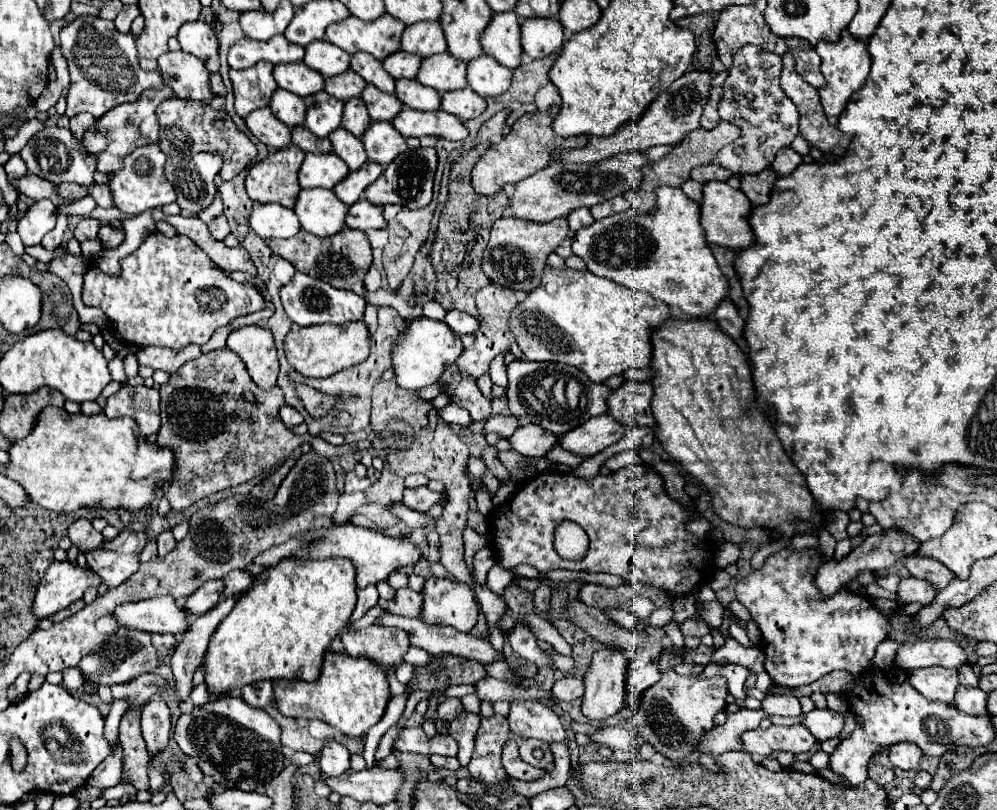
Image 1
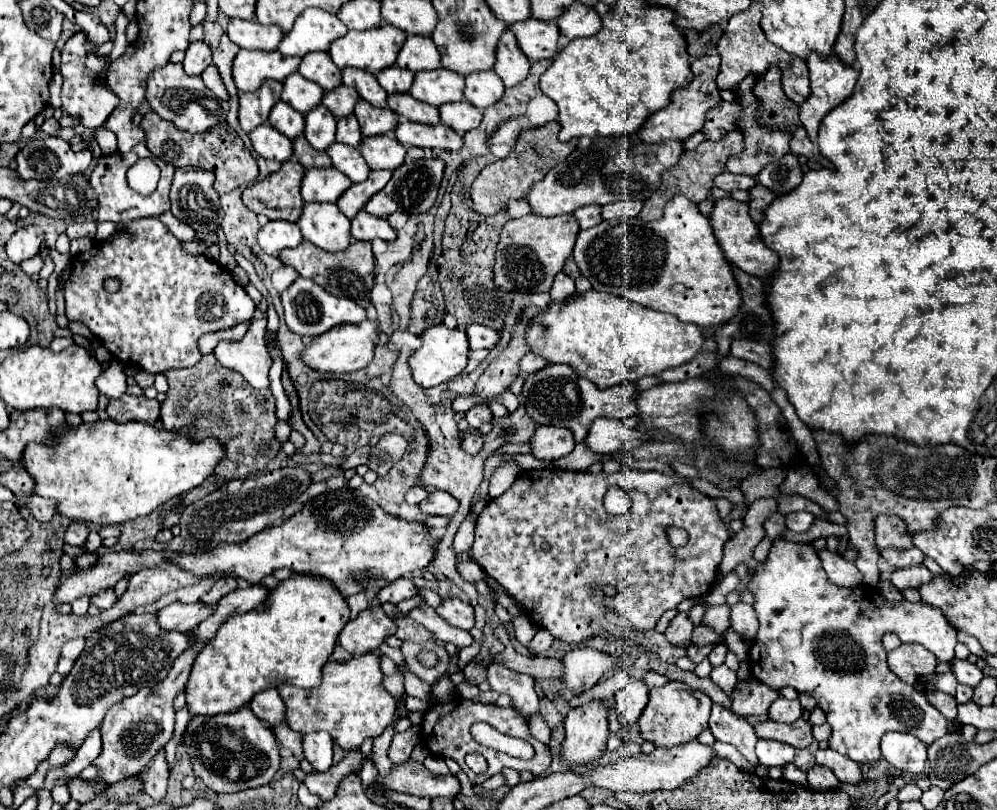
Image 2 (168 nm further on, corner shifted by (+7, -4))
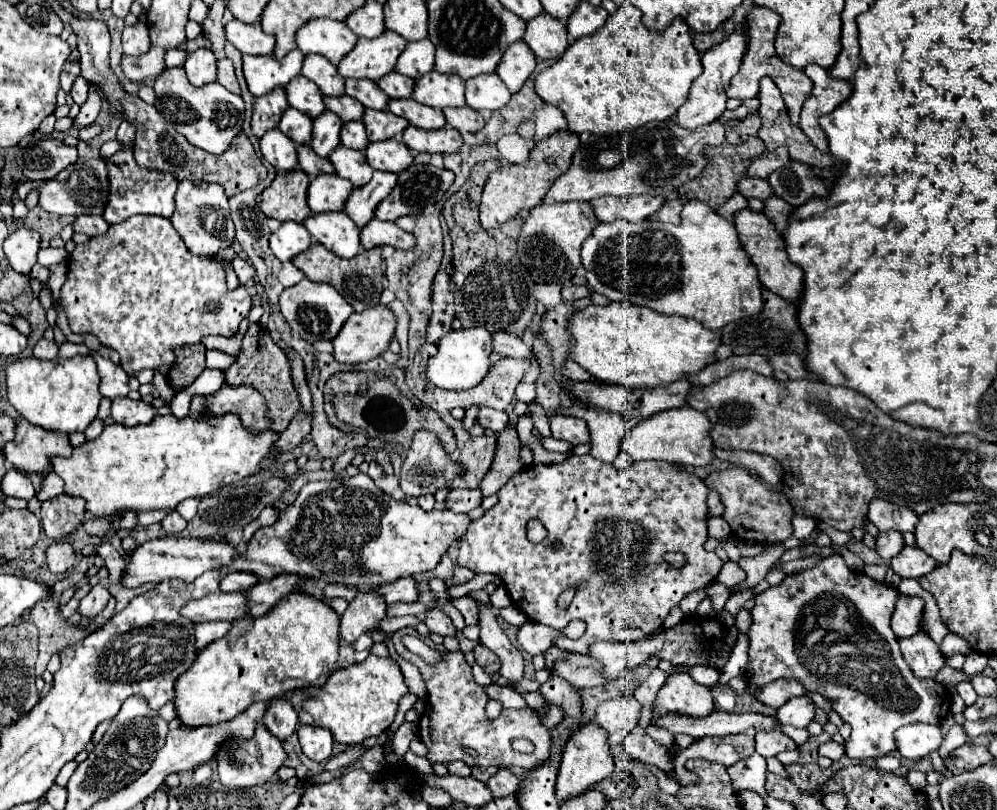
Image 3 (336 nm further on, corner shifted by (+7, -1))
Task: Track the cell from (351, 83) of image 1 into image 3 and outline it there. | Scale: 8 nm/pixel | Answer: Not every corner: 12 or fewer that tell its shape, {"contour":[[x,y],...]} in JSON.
{"contour":[[325,96],[325,108],[343,122],[361,120],[363,104],[351,96]]}

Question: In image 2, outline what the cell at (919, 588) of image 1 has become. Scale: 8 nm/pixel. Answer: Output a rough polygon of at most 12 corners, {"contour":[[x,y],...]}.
{"contour":[[925,565],[895,569],[891,583],[897,589],[919,589],[933,573]]}

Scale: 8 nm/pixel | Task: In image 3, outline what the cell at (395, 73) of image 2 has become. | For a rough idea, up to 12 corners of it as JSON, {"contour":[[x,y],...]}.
{"contour":[[399,72],[381,78],[379,88],[389,98],[409,98],[415,80]]}

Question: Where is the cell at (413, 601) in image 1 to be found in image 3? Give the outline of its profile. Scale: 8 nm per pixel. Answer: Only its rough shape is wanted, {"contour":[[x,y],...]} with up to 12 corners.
{"contour":[[439,608],[425,612],[425,624],[441,636],[457,632],[449,616]]}

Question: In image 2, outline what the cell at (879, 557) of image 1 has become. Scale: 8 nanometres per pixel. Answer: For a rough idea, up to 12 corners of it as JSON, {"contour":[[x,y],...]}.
{"contour":[[879,515],[875,539],[885,547],[913,547],[901,517]]}

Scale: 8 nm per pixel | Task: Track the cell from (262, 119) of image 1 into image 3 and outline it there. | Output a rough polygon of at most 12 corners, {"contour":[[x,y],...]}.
{"contour":[[279,128],[267,130],[261,154],[283,172],[297,168],[295,144]]}

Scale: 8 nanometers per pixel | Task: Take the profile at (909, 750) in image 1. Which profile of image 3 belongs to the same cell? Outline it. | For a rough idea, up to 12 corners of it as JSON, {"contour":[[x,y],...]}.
{"contour":[[913,724],[895,732],[895,752],[921,760],[943,742],[939,724]]}

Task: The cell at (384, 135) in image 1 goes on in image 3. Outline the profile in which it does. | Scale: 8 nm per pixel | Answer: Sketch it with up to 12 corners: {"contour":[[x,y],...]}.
{"contour":[[395,138],[371,142],[367,162],[373,170],[403,172],[411,150]]}

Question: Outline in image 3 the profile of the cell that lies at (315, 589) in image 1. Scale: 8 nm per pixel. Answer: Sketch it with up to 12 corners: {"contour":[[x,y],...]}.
{"contour":[[295,592],[177,680],[181,726],[323,686],[341,616]]}

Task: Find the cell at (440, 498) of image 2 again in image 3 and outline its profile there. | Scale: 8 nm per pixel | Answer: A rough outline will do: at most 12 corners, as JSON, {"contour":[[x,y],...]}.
{"contour":[[449,490],[445,508],[467,514],[481,506],[479,490]]}

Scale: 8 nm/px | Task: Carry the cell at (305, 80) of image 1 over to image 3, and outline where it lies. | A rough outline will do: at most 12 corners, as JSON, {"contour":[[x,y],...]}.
{"contour":[[295,76],[287,86],[287,102],[315,118],[323,94],[305,76]]}

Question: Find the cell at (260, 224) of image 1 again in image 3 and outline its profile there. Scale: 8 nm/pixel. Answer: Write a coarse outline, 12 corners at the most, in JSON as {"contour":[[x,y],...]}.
{"contour":[[283,222],[269,246],[281,262],[311,246],[303,224]]}

